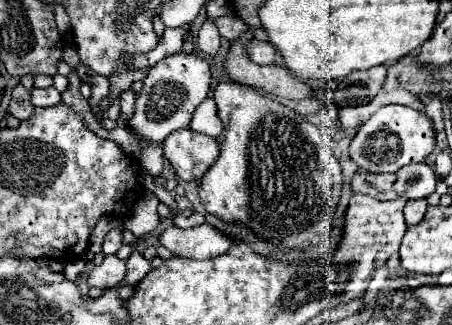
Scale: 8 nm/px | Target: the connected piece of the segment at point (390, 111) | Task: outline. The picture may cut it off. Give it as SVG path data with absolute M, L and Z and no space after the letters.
M388 104L360 126L350 144L350 158L358 164L360 170L366 172L396 172L406 164L424 162L426 156L434 150L434 144L434 126L424 112L400 104Z

